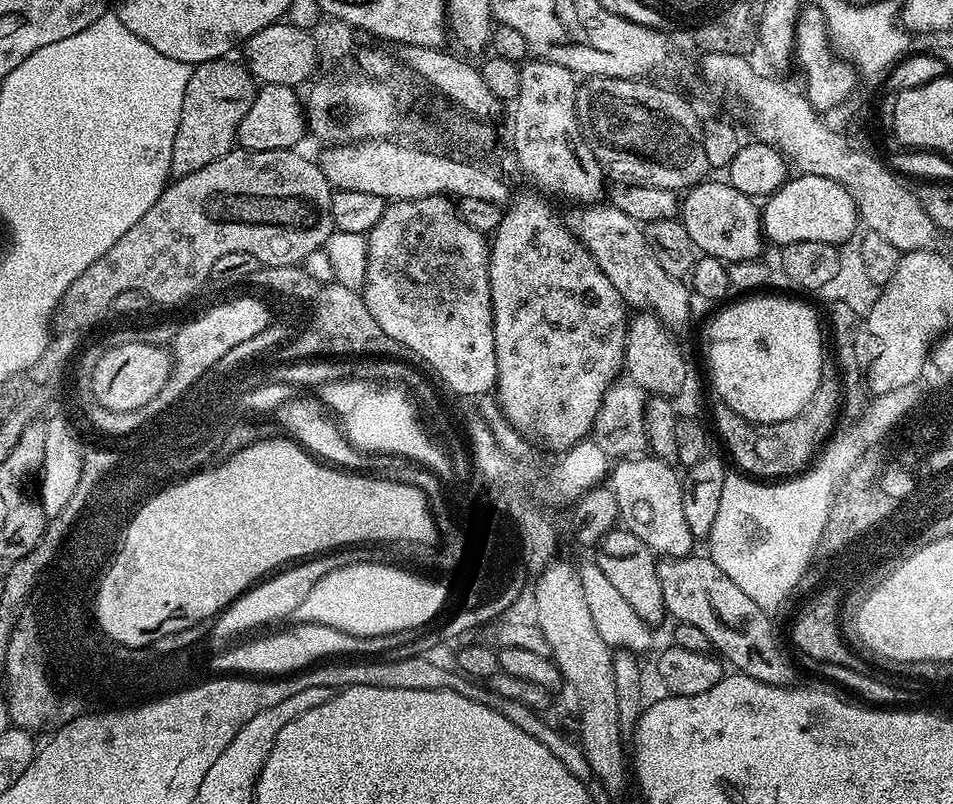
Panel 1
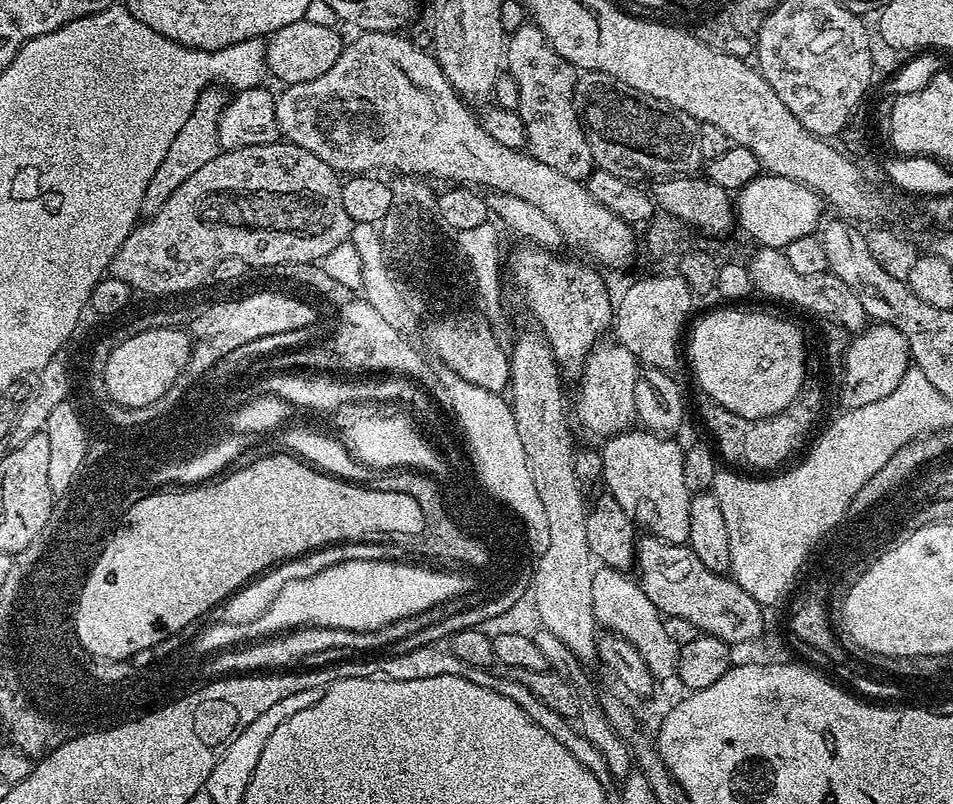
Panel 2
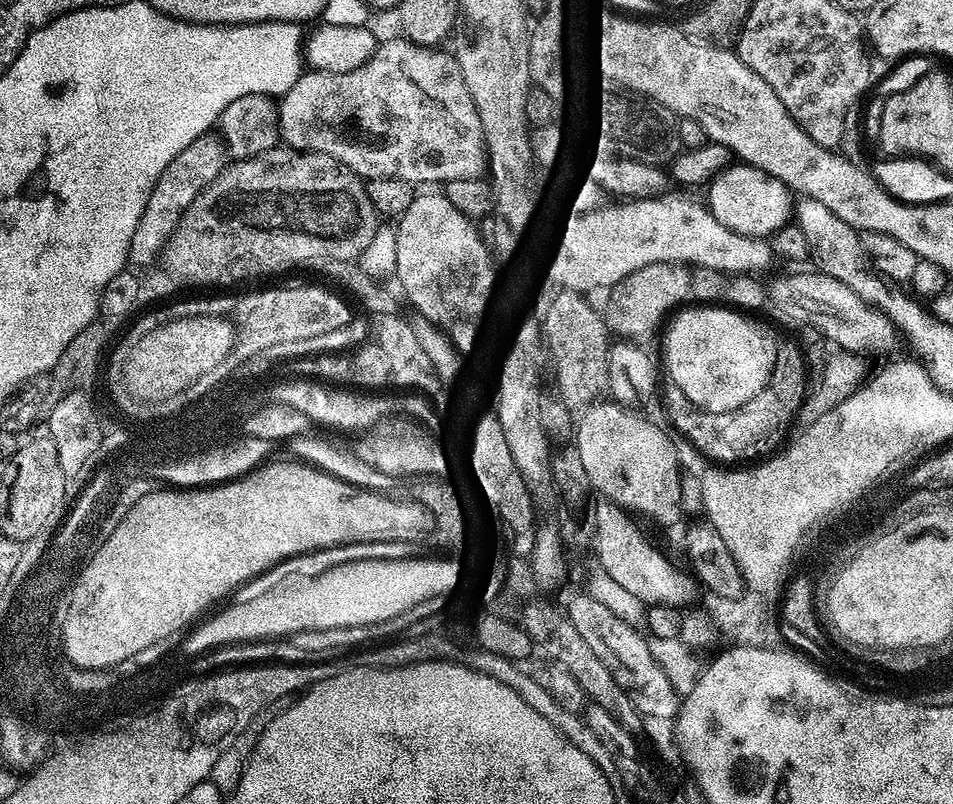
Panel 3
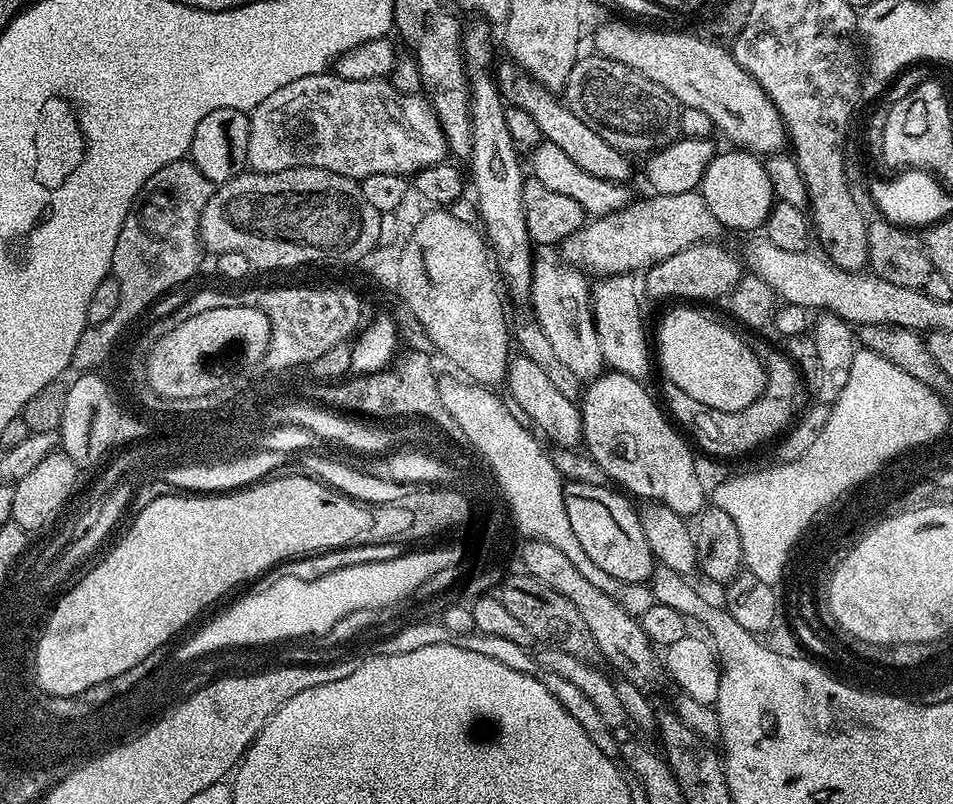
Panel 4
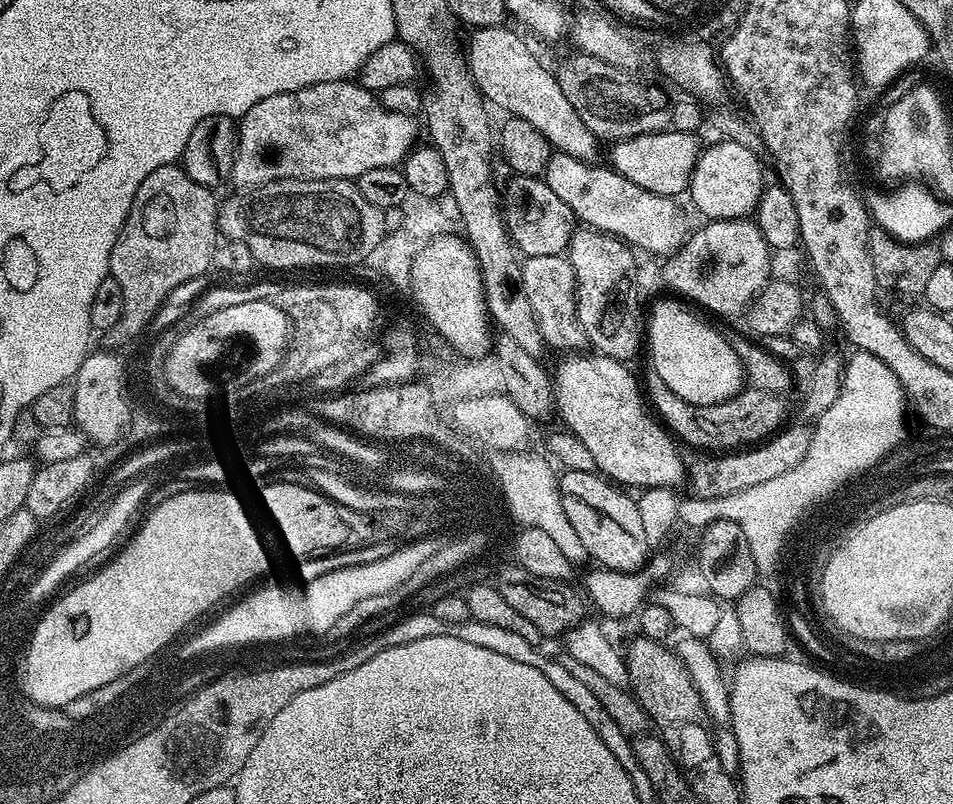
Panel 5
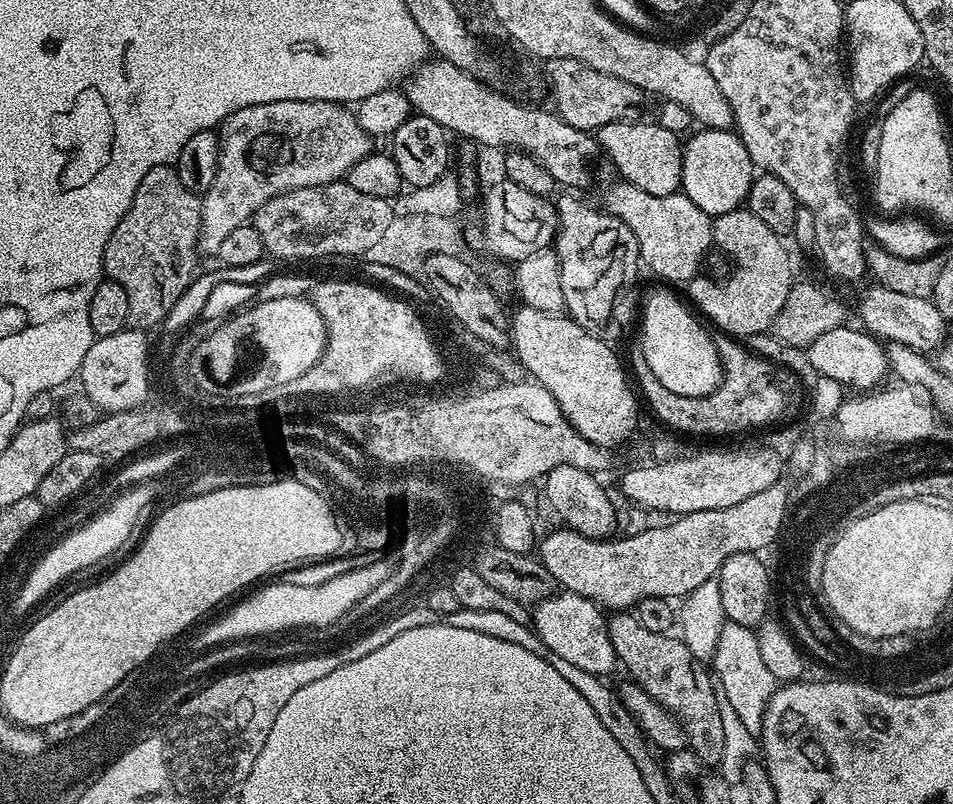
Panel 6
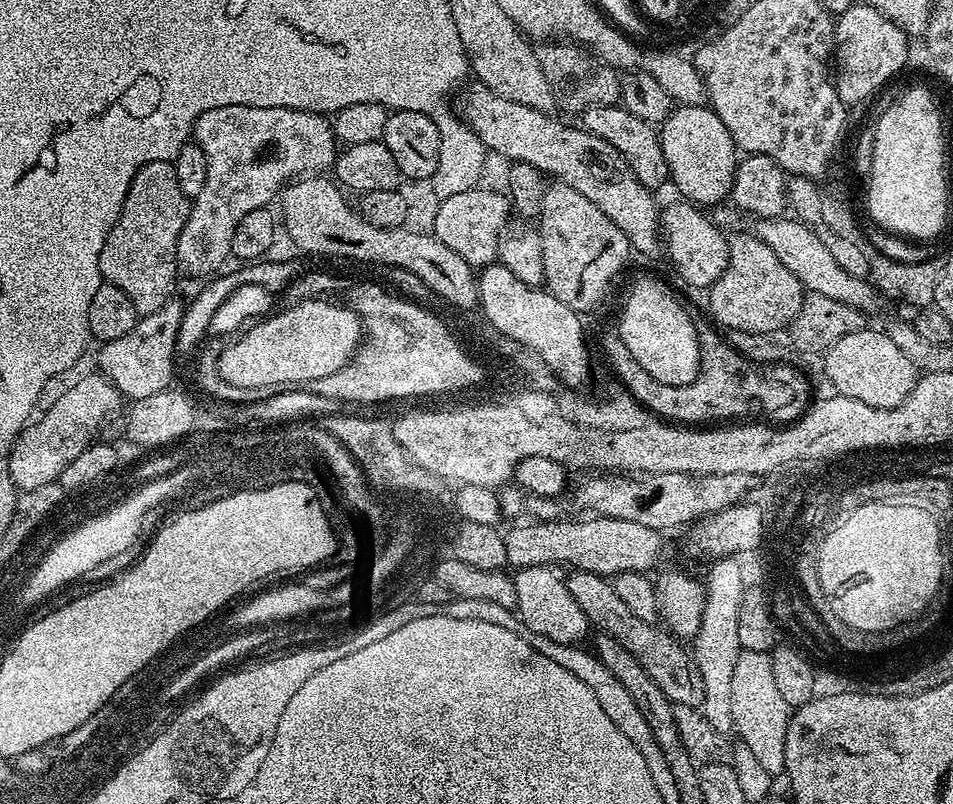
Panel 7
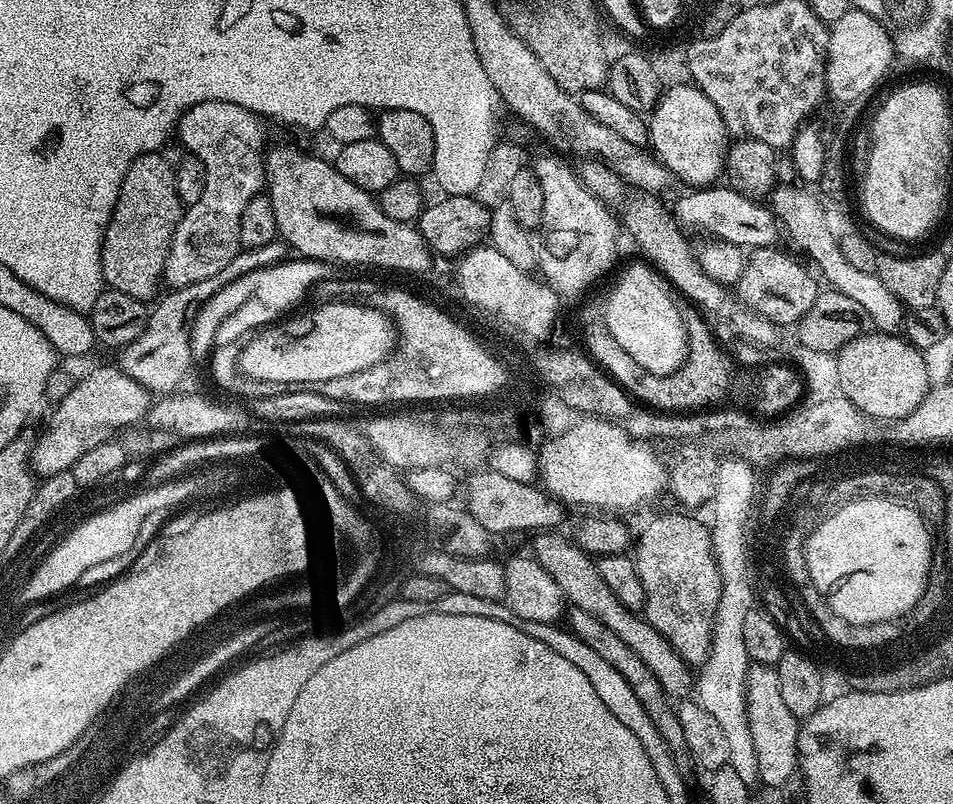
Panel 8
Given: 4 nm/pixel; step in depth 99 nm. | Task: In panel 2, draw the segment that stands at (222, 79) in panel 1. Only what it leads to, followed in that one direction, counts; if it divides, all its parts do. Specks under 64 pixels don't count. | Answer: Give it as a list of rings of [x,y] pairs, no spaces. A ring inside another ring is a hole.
[[[220,86],[205,88],[190,118],[186,120],[186,126],[182,126],[174,142],[170,142],[170,150],[166,150],[166,158],[162,158],[162,166],[154,170],[154,178],[150,178],[150,186],[146,186],[142,209],[145,217],[155,214],[164,205],[166,198],[170,198],[170,194],[174,194],[174,190],[178,190],[178,186],[182,186],[182,182],[190,178],[190,174],[195,174],[200,167],[206,166],[206,162],[210,162],[221,152],[218,132],[220,116],[223,115],[226,105],[226,95],[224,96],[223,91],[225,92],[225,89]]]

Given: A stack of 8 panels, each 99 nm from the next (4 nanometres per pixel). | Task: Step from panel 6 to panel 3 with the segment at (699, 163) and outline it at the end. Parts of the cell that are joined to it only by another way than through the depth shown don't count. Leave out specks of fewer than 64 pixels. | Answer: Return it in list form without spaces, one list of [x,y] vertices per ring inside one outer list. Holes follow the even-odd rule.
[[[733,163],[712,179],[706,191],[706,203],[714,218],[738,234],[768,238],[794,216],[793,193],[778,178],[753,164]]]

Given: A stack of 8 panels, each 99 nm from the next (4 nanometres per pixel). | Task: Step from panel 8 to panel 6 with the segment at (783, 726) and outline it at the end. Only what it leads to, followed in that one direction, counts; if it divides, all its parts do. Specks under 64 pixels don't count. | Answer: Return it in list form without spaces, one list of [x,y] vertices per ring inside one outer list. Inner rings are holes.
[[[727,621],[718,638],[713,657],[710,659],[713,673],[718,685],[724,688],[726,698],[734,707],[746,729],[759,735],[763,731],[765,710],[768,700],[775,692],[778,681],[766,667],[766,662],[759,653],[758,640],[755,631],[740,623]]]

